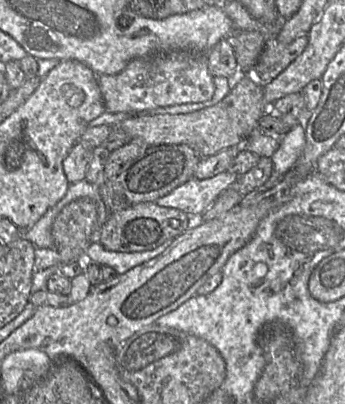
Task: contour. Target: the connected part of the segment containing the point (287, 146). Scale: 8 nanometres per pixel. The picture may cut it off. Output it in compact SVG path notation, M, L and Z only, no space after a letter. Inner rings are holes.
M302 117L296 118L298 123L282 136L279 147L271 156L274 172L289 171L303 152L306 143L305 122Z

